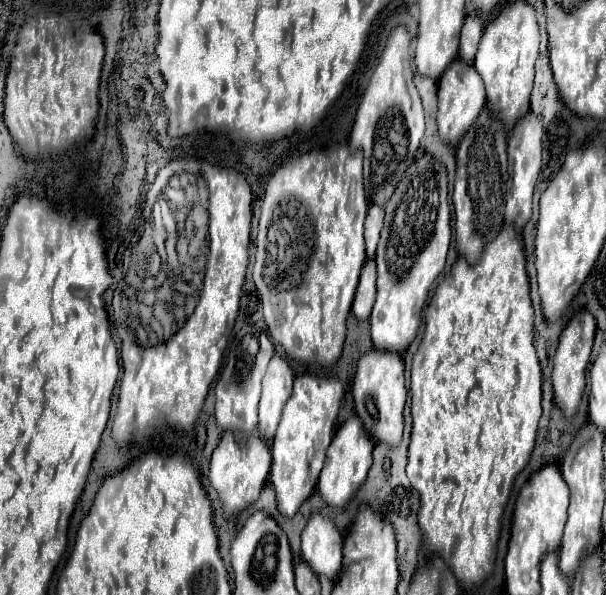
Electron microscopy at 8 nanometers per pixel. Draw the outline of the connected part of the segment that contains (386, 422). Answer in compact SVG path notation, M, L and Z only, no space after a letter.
M371 349L357 363L357 373L353 379L353 399L355 411L363 421L365 431L375 441L385 441L391 447L399 445L403 435L403 407L405 407L405 379L403 379L403 359L395 351Z

